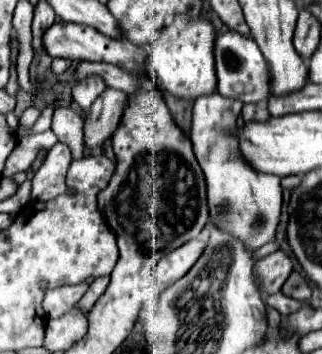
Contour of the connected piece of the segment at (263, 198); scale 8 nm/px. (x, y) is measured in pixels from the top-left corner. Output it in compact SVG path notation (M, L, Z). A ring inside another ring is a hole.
M214 92L214 96L198 98L194 102L190 140L194 144L194 154L200 162L200 168L206 176L210 216L222 230L232 232L252 250L272 240L280 221L283 188L279 177L254 170L240 156L236 140L240 108L242 104L238 104L238 100L226 100L224 96L218 96L218 92ZM258 218L264 218L264 226L252 228Z

